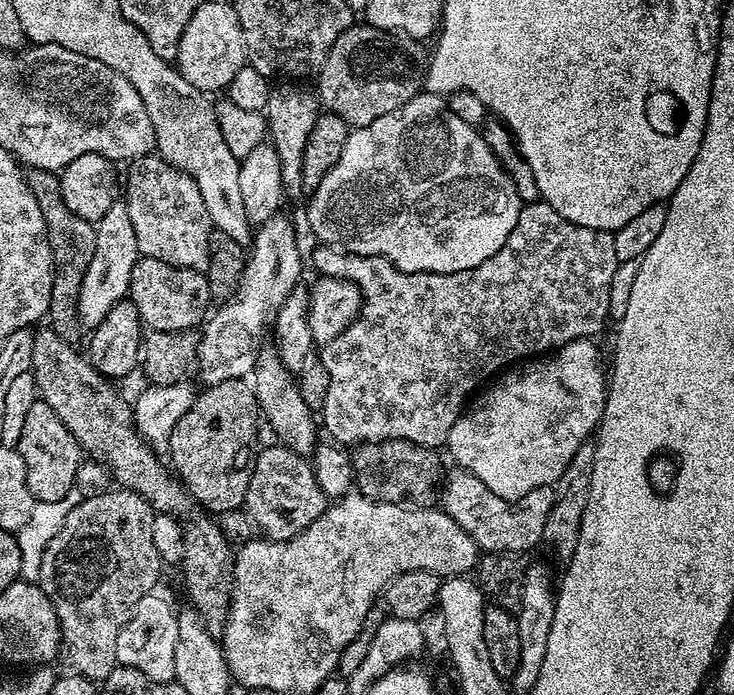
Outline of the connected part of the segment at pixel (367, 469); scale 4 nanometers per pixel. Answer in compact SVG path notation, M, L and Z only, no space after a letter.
M409 440L361 442L355 445L350 456L355 491L366 498L387 504L431 505L435 501L432 499L435 496L437 499L442 488L440 454Z

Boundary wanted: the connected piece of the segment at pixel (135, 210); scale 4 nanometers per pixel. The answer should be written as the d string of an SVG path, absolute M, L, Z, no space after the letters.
M158 154L140 156L127 168L128 186L124 203L130 210L130 223L134 226L134 238L138 238L141 256L207 273L208 243L214 229L194 178Z

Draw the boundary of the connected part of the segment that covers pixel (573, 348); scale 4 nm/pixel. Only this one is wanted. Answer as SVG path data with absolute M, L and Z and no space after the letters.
M591 339L575 340L547 354L525 359L523 362L515 365L515 368L517 367L516 372L508 370L499 378L493 379L491 383L475 397L475 400L477 399L476 405L474 405L472 409L469 407L467 410L461 411L460 417L454 422L454 426L450 426L450 434L448 435L446 448L447 451L452 451L452 456L456 459L455 463L459 465L459 467L465 468L467 472L472 472L474 478L478 478L478 482L490 486L490 490L494 490L494 494L498 494L498 498L502 498L503 500L522 500L527 498L534 490L555 485L556 479L562 474L562 470L566 470L566 466L570 466L570 458L574 458L574 454L578 454L578 446L585 444L593 433L599 429L600 420L604 417L604 403L608 397L606 364L605 361L604 364L600 361L600 352L592 344L595 343L593 343Z

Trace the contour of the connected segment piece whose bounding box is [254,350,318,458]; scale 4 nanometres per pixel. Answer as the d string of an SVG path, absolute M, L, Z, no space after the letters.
M262 351L257 359L256 369L254 371L256 403L260 406L263 419L265 421L269 420L272 423L273 430L281 436L277 437L287 447L302 457L311 457L318 445L318 438L316 438L318 420L314 415L314 409L306 406L306 402L302 400L302 394L296 385L293 373L284 367L283 362L280 360L279 351L271 351Z

